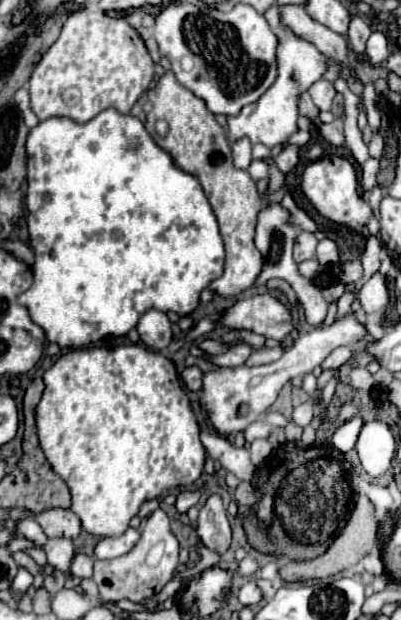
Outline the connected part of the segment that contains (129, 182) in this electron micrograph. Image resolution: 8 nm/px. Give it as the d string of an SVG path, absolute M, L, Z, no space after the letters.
M113 108L103 110L95 118L91 118L85 124L73 122L69 118L49 118L45 122L39 122L29 132L27 138L27 228L29 228L29 244L35 252L33 262L33 284L27 292L19 296L19 302L29 308L29 314L35 324L39 324L49 342L59 344L61 348L83 348L87 344L99 342L109 336L125 336L131 328L137 326L139 318L155 308L159 312L177 312L179 316L185 316L193 312L199 304L199 294L203 288L209 286L215 278L223 274L223 262L225 262L225 248L223 240L217 228L215 214L209 206L209 200L199 184L197 178L191 174L185 174L179 170L169 154L161 150L155 140L145 130L143 122L131 114L121 114Z

